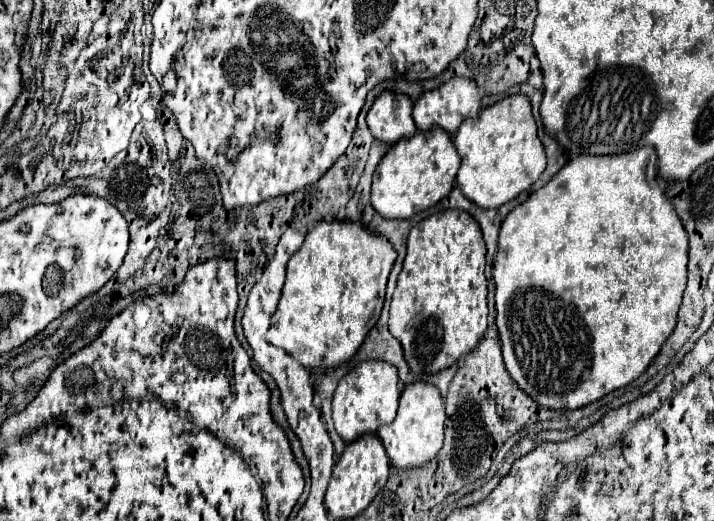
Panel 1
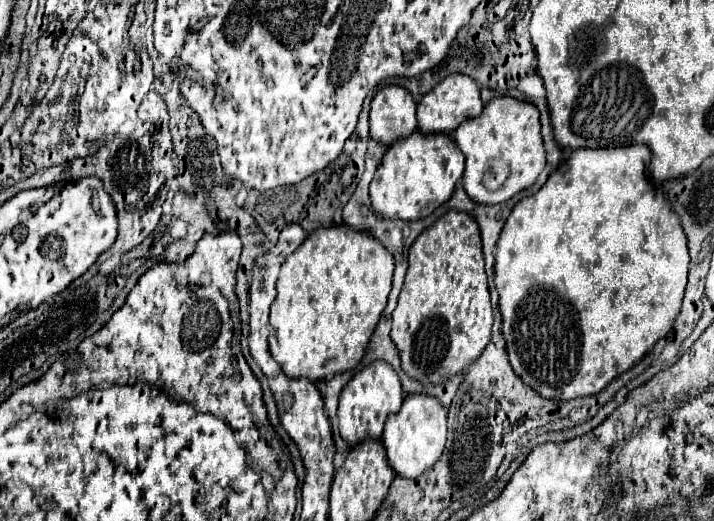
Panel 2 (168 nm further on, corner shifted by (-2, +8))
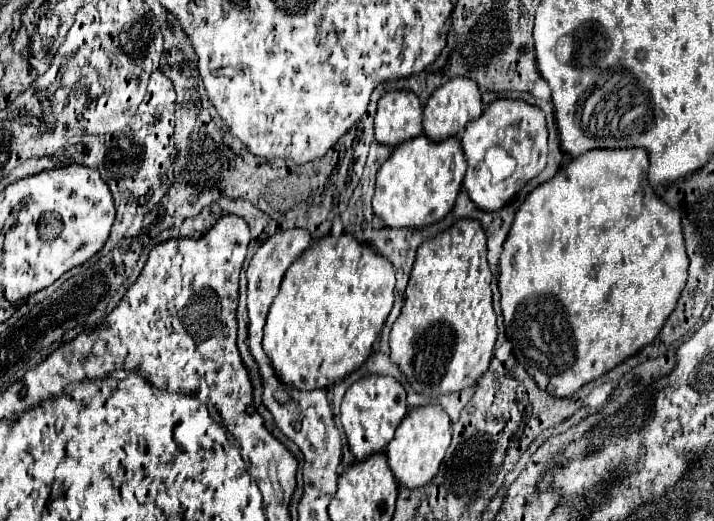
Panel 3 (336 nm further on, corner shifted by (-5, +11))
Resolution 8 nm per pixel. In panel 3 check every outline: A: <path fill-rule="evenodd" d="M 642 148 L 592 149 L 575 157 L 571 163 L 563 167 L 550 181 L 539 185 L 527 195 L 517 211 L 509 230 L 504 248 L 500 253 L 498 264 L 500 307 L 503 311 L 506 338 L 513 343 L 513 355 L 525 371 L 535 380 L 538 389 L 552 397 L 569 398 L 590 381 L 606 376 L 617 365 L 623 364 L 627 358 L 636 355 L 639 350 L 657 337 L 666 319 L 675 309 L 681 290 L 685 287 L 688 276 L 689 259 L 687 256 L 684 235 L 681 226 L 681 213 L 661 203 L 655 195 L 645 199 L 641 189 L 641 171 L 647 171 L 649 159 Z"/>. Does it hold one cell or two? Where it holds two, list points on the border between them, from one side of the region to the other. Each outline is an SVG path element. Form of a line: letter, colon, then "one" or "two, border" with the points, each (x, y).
A: one

